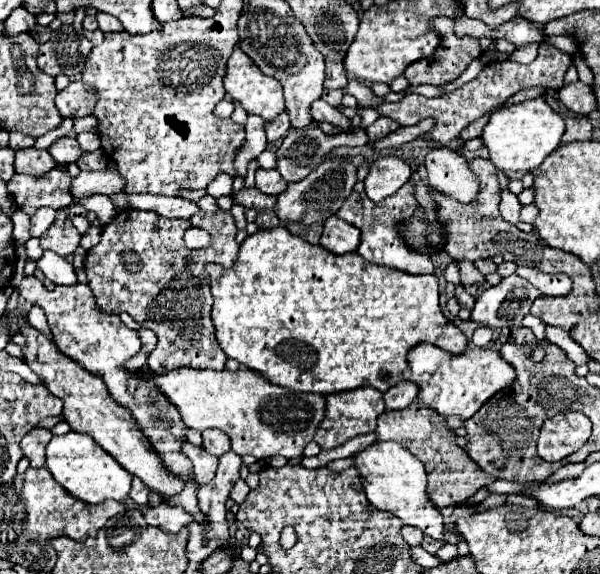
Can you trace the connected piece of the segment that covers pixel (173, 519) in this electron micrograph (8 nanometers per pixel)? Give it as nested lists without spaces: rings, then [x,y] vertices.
[[[167,500],[155,508],[147,506],[147,510],[143,510],[143,516],[147,516],[149,526],[157,526],[167,532],[177,532],[193,522],[193,516],[189,512],[185,512],[181,506],[171,506]]]

